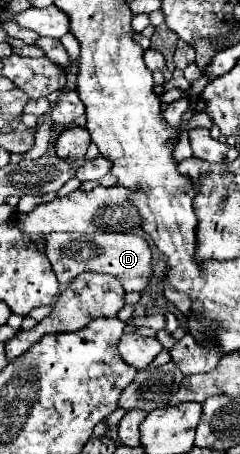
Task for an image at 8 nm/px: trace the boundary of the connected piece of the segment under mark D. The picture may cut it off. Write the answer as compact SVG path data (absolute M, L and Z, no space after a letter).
M105 232L105 234L87 234L87 236L81 236L81 234L47 234L45 254L47 254L47 258L53 266L53 272L57 276L57 282L61 286L67 286L81 272L111 274L121 282L125 292L141 292L151 280L151 248L137 234L109 234L109 232Z

